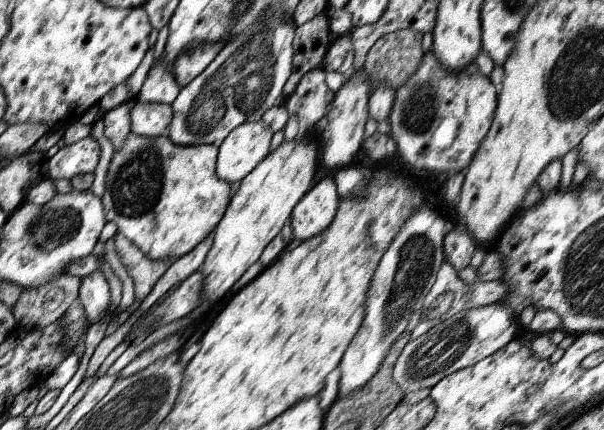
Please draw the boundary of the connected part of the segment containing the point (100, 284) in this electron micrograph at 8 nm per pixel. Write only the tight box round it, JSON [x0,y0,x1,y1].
[78,269,109,324]

